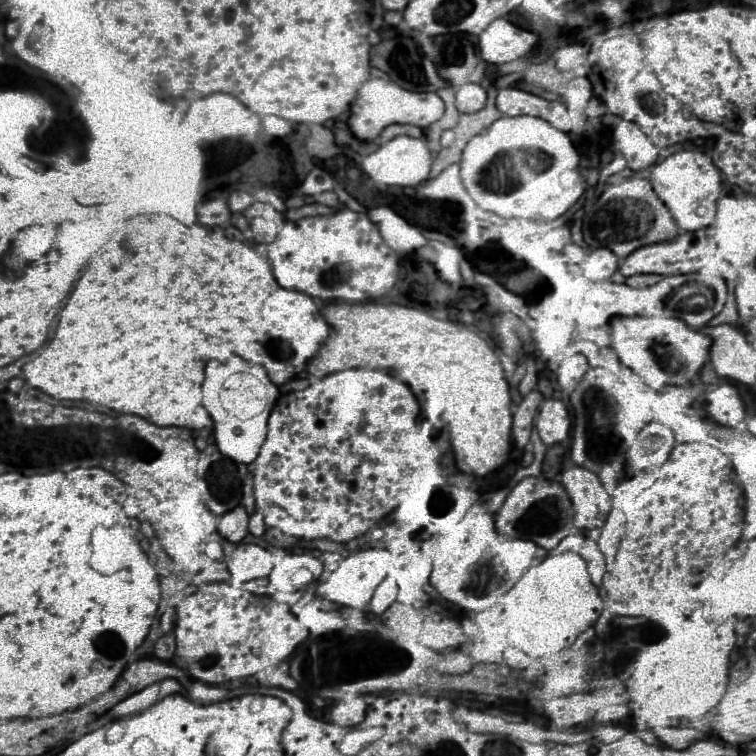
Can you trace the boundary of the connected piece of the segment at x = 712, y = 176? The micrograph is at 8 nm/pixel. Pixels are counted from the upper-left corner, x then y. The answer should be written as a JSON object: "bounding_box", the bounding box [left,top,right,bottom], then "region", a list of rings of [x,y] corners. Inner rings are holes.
{"bounding_box":[650,151,722,231],"region":[[[678,151],[660,161],[650,175],[652,189],[666,203],[682,231],[698,231],[714,223],[718,199],[722,199],[722,175],[704,151]]]}

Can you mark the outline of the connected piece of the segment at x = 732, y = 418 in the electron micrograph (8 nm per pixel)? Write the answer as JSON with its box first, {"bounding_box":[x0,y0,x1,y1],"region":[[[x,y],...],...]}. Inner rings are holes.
{"bounding_box":[708,383,746,425],"region":[[[724,383],[708,393],[708,409],[714,421],[722,425],[738,425],[746,417],[746,405],[734,383]]]}

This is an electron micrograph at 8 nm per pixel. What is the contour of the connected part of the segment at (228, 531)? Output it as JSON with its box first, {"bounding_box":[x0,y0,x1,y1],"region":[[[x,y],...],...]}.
{"bounding_box":[218,507,248,543],"region":[[[236,507],[234,511],[222,515],[218,519],[218,531],[232,543],[242,543],[248,535],[248,513],[244,507]]]}

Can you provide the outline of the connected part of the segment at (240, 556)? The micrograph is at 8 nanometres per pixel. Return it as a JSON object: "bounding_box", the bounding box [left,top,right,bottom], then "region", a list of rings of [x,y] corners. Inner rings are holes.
{"bounding_box":[226,545,274,583],"region":[[[238,545],[236,551],[226,557],[226,561],[232,573],[232,583],[246,583],[268,577],[274,567],[272,553],[260,545]]]}

